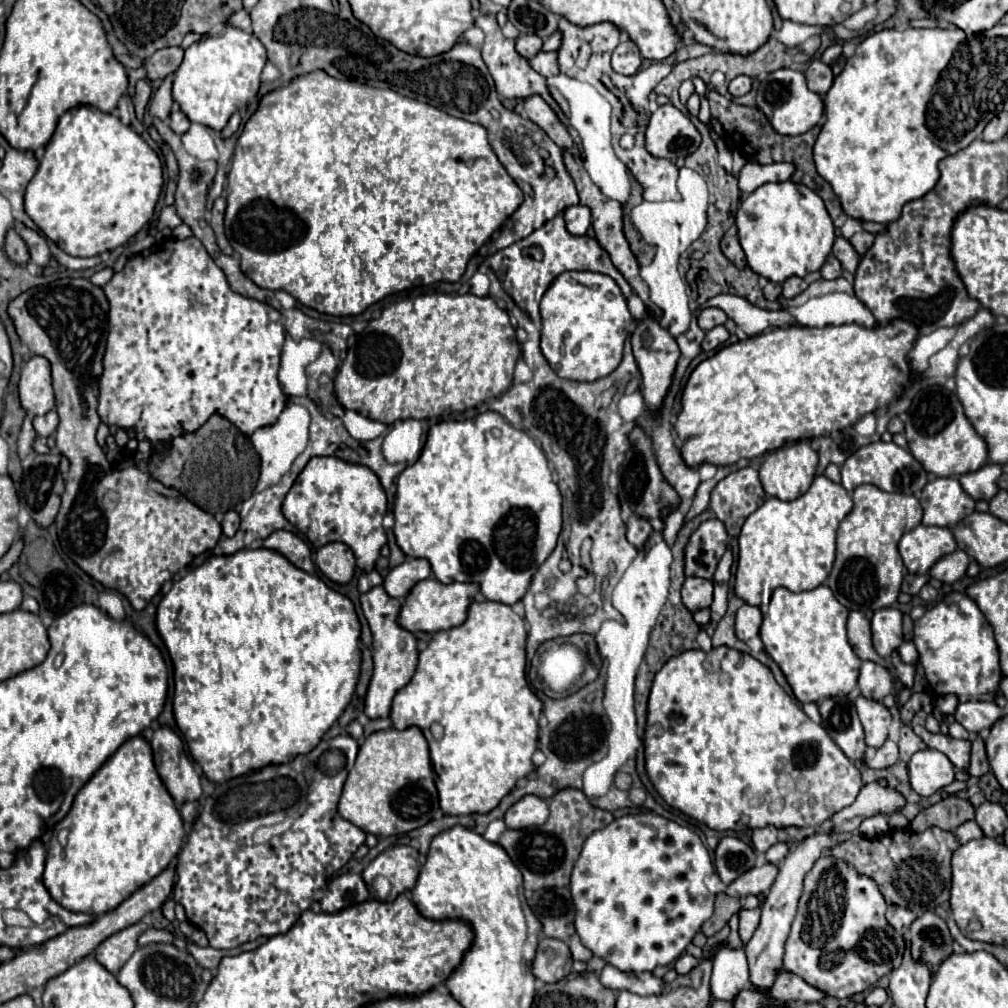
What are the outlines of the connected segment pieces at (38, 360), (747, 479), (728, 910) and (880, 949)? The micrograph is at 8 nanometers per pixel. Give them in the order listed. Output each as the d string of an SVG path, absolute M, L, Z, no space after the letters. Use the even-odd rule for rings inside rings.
M32 356L20 374L20 404L26 412L44 416L54 408L54 392L50 378L50 362L42 356Z
M748 466L728 474L716 484L712 490L710 508L714 510L716 518L724 522L728 534L738 536L746 516L756 512L764 500L766 494L758 480L758 470Z
M720 894L716 896L716 906L714 906L714 914L710 920L706 920L702 924L702 934L704 936L714 936L716 932L720 932L726 922L740 910L740 900L738 898L730 898L726 894Z
M834 856L820 858L806 874L804 894L798 902L798 912L786 940L782 972L792 972L804 978L810 986L834 998L852 998L856 994L862 994L902 962L904 942L900 940L900 936L896 938L896 930L886 922L884 912L886 902L872 878L858 874L854 868L850 868L842 860L836 860Z

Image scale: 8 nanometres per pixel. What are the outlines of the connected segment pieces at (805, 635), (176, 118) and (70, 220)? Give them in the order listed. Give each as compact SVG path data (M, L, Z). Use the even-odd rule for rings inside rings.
M828 586L808 592L790 592L776 588L760 626L760 638L766 652L784 672L798 702L822 702L824 698L848 694L858 680L862 660L846 638L848 608L838 604Z
M178 104L172 106L172 112L170 112L170 120L168 120L168 124L170 124L170 128L172 128L178 136L184 134L184 132L190 128L190 120L182 114L182 110L178 108Z
M78 106L78 108L72 108L72 110L64 112L62 118L58 120L58 128L56 128L52 140L46 146L44 158L40 160L40 168L38 168L38 172L34 174L34 178L30 180L30 184L26 188L26 194L24 194L24 210L34 220L34 224L52 242L56 242L60 246L60 250L64 250L66 254L80 256L80 258L84 258L84 256L96 256L96 254L102 254L104 250L112 250L112 248L118 248L118 246L126 244L152 218L154 206L156 206L156 200L158 200L158 194L162 190L162 184L164 184L164 178L162 178L162 162L160 162L158 154L130 126L124 126L120 122L120 118L114 116L114 114L104 114L104 112L100 112L98 108L92 108L92 106Z

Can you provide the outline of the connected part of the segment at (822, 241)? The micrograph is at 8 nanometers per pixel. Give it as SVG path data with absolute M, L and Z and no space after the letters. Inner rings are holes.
M790 180L778 182L778 184L768 182L768 184L762 184L760 188L756 188L752 194L742 196L738 212L736 212L736 224L738 224L738 238L744 248L748 266L758 276L764 276L766 280L776 282L776 284L782 284L790 276L804 278L810 272L818 272L822 268L822 264L826 262L826 258L830 256L834 238L836 238L832 218L828 216L822 198L816 192L812 192L808 186L794 184Z

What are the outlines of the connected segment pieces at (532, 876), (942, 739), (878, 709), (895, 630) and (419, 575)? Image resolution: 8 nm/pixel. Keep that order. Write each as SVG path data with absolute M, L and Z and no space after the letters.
M564 788L562 792L556 792L550 798L548 806L550 806L550 818L542 828L526 828L518 832L506 830L500 838L500 846L508 852L516 868L522 872L526 890L568 886L572 866L586 838L614 820L614 816L608 810L594 808L590 800L584 796L584 792L576 788Z
M920 710L920 712L914 714L910 726L926 742L926 746L946 754L956 770L968 770L972 740L970 738L968 740L956 740L956 738L950 738L950 736L944 736L944 734L932 734L924 728L924 722L926 722L926 714Z
M858 696L854 704L856 704L858 718L864 726L866 744L870 748L880 748L886 742L888 726L892 722L890 710L886 706L882 706L882 702L874 702L874 700L868 700L864 696Z
M880 608L872 616L872 642L880 656L890 654L904 642L902 634L902 612L896 608Z
M406 558L400 566L392 568L384 578L384 590L392 598L404 598L412 586L424 578L430 578L432 570L428 560L422 558Z

